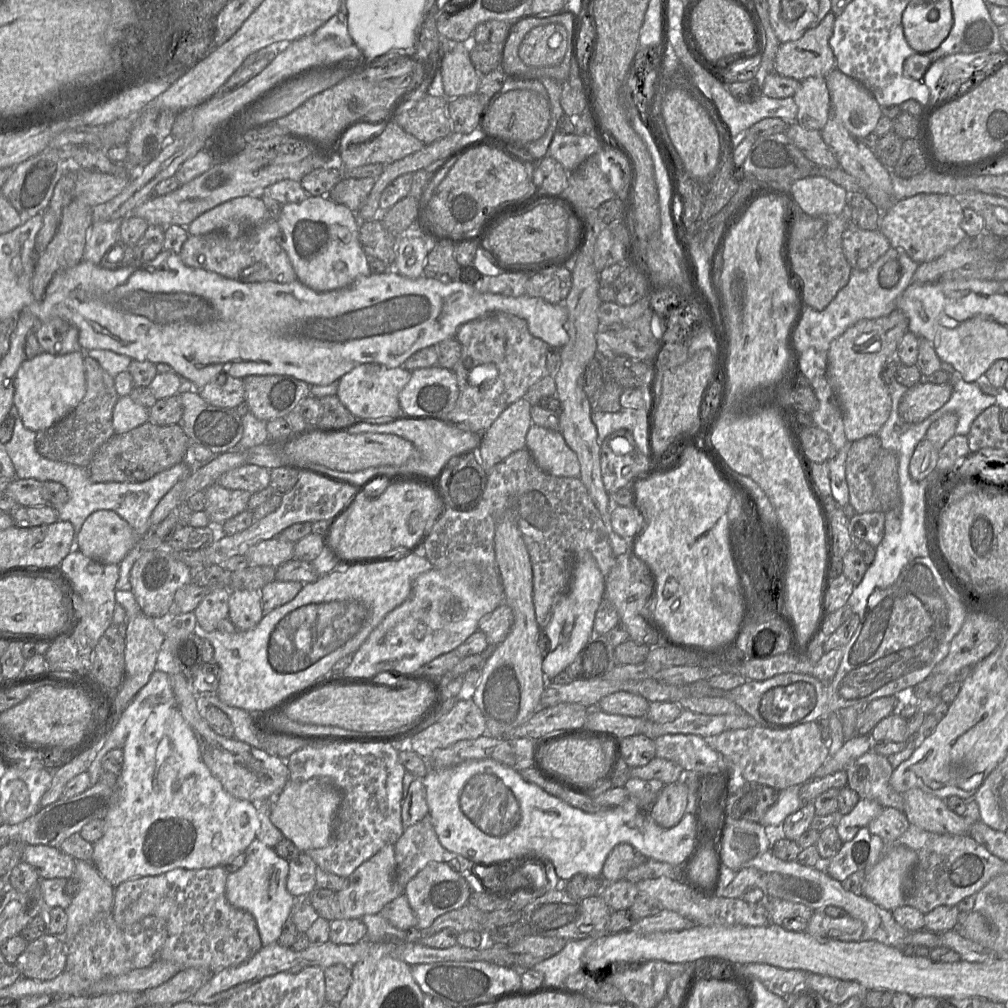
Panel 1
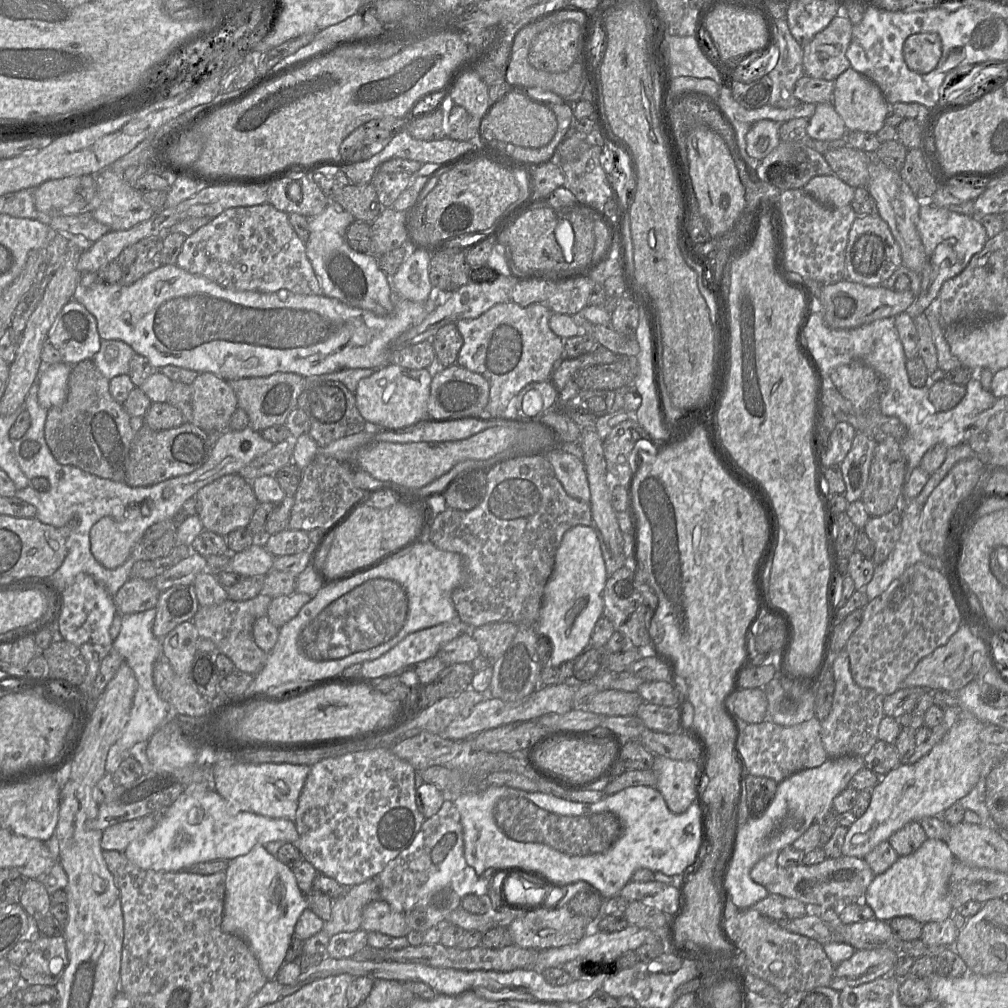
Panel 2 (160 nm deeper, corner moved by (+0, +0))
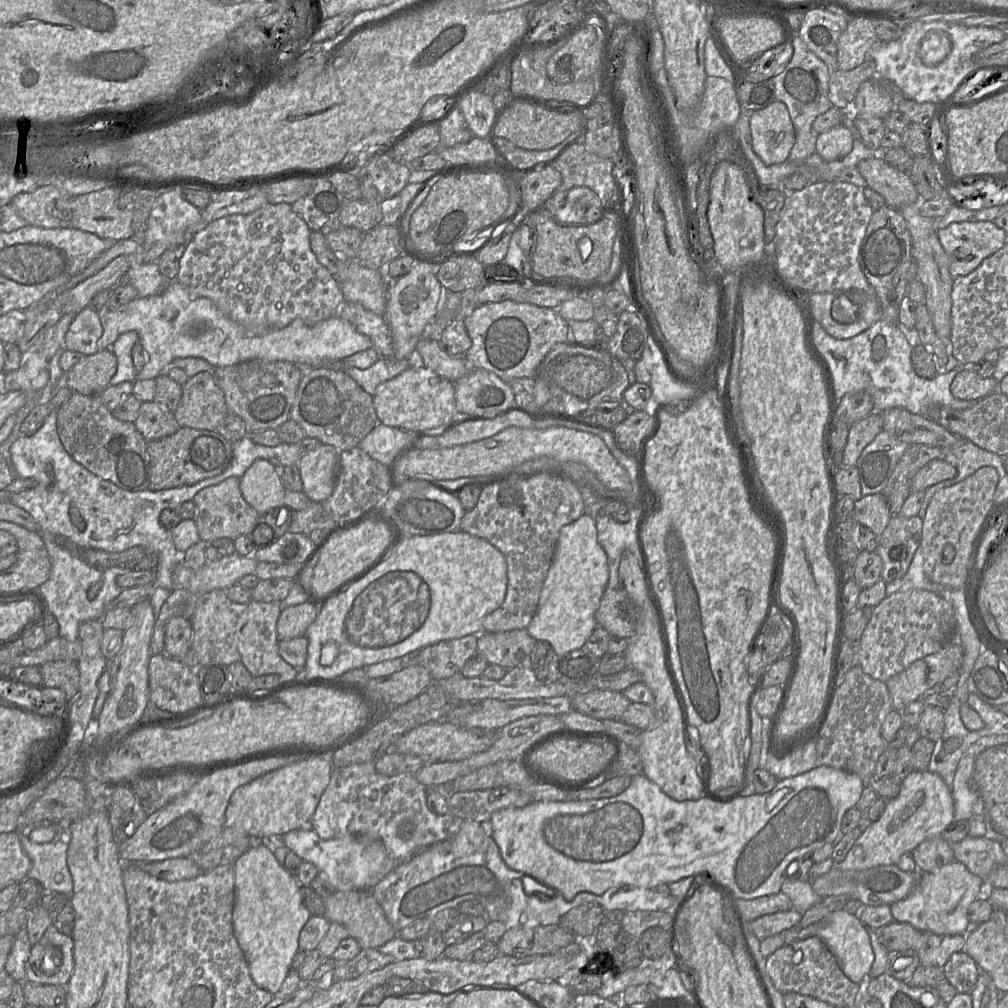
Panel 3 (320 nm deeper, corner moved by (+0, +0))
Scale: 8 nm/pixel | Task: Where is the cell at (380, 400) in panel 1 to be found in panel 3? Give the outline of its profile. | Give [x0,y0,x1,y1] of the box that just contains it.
[373,361,457,435]

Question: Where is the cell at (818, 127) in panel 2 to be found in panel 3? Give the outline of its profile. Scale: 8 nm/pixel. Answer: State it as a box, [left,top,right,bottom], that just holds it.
[816,124,854,161]

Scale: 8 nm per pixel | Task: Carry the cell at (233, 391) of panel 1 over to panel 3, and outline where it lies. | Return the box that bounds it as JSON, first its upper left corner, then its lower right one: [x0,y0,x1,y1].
[173,372,228,431]

